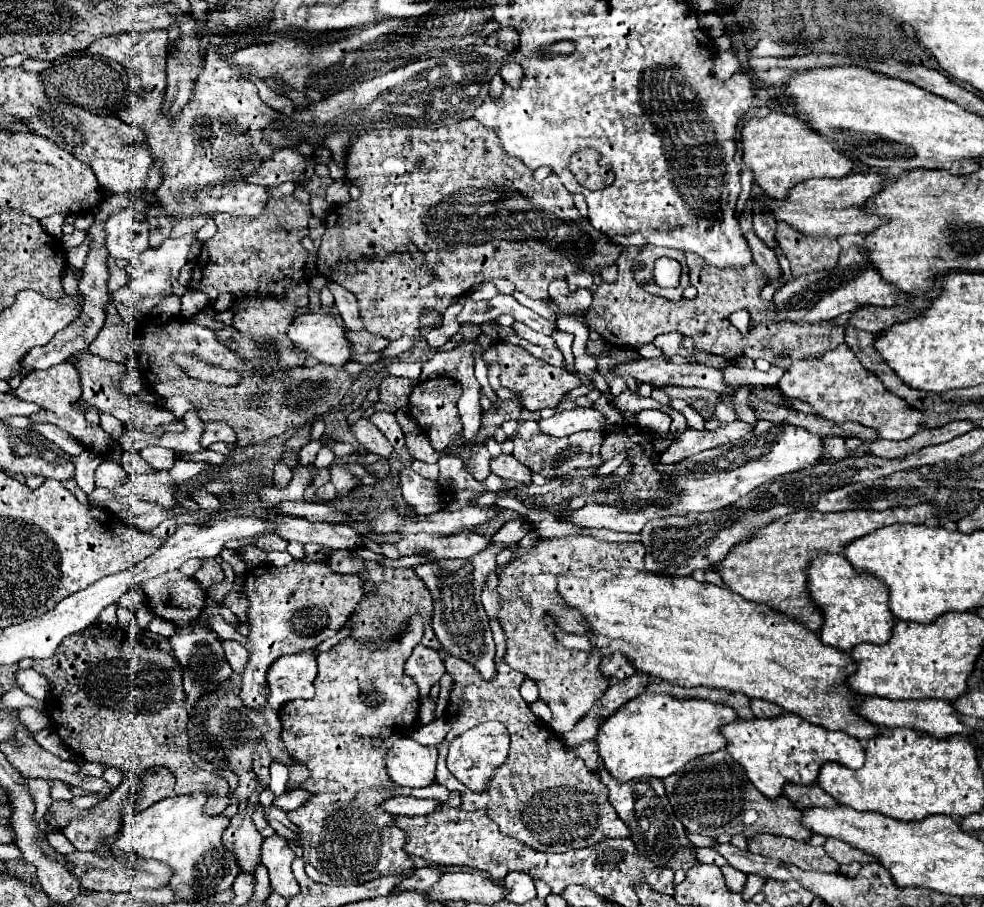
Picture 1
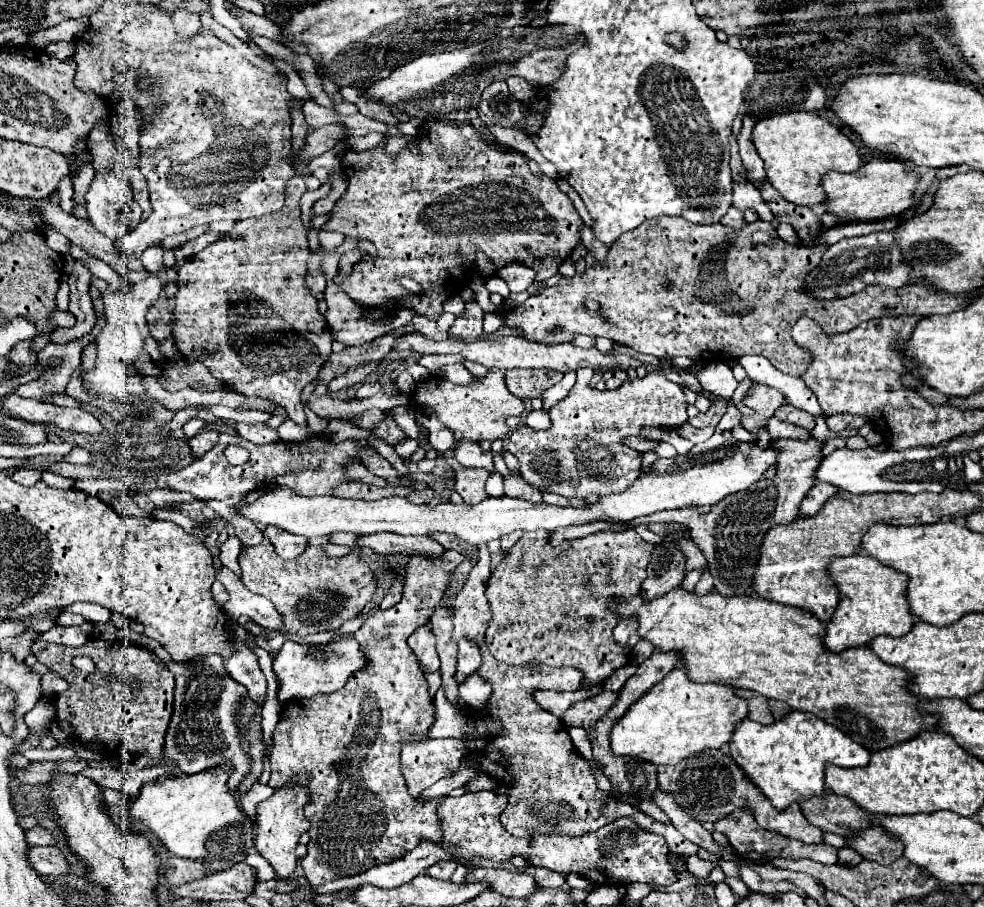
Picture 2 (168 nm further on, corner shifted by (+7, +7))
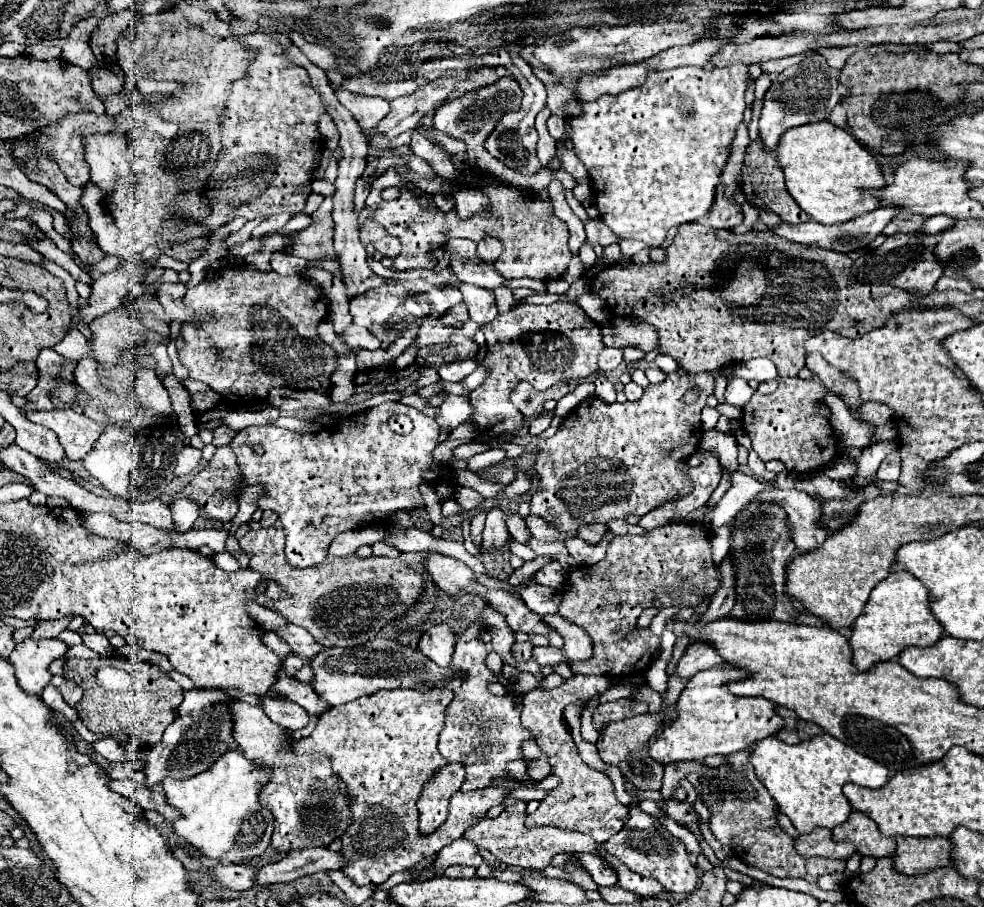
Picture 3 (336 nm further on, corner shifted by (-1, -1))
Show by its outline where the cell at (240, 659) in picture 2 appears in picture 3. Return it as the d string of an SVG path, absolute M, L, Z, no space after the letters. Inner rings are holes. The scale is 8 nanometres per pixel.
M262 696L262 710L268 714L268 718L284 728L290 728L290 730L300 730L308 724L308 712L294 704L294 702L288 702L288 700L274 700L270 696Z

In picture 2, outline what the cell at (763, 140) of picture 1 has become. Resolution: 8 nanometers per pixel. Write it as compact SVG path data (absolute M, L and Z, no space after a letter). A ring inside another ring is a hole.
M782 112L762 118L752 130L752 142L766 164L768 182L784 200L800 206L824 202L824 192L820 190L822 174L828 170L854 172L862 164L858 148L840 128L814 112Z

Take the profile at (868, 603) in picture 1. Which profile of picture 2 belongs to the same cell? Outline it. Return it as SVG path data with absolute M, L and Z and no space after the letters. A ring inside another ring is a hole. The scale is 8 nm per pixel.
M862 554L832 558L828 564L828 574L836 582L840 594L836 612L826 624L824 644L828 646L828 650L840 652L846 648L864 646L872 636L880 636L880 634L902 636L912 628L914 620L904 598L904 590L906 590L904 574Z

